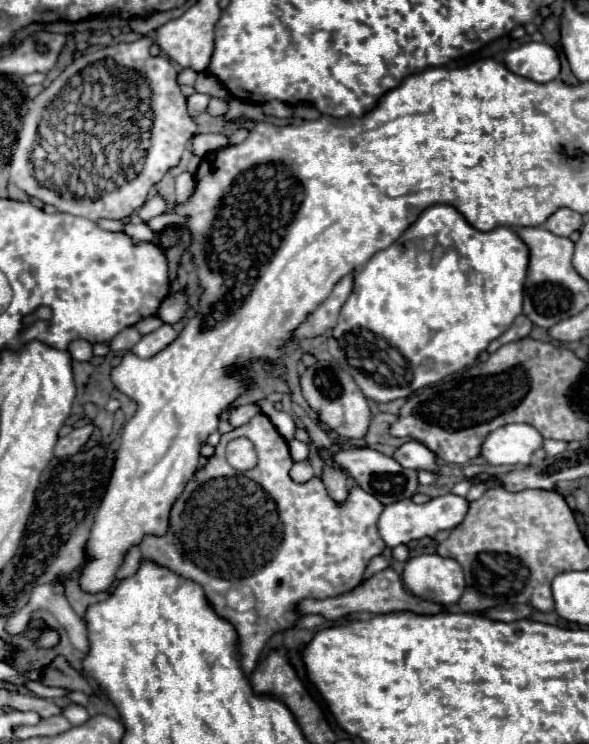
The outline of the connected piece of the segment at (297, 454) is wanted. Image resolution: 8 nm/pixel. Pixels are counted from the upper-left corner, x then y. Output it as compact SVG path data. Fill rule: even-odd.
M298 439L290 441L290 455L292 455L292 461L308 461L310 457L310 447Z

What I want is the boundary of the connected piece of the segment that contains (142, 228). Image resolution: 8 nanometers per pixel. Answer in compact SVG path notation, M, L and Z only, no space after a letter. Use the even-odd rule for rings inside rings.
M128 223L126 227L124 227L124 231L134 239L134 241L152 241L152 239L156 239L156 233L148 227L148 223Z

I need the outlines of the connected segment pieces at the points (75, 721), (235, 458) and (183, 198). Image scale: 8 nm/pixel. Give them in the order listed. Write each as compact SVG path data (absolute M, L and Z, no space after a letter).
M70 703L68 707L62 707L62 715L72 723L72 725L82 725L84 721L88 721L88 711L84 705L76 705Z
M246 437L232 439L226 447L226 459L234 469L248 471L256 465L256 451L254 445Z
M182 173L176 179L176 205L186 203L194 193L194 177L188 173Z

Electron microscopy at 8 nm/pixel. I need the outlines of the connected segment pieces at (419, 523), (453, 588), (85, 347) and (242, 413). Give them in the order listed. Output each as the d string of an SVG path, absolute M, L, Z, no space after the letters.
M452 493L436 497L424 505L416 505L412 499L396 501L396 503L384 507L384 511L378 519L378 531L388 547L396 547L396 545L402 545L402 543L408 543L414 539L422 539L422 537L434 537L442 529L454 529L456 525L460 525L462 519L466 517L468 505L470 503L466 497L458 497Z
M438 553L408 559L402 581L412 595L440 605L454 605L464 593L464 573L460 565Z
M76 339L68 345L68 353L74 361L90 361L92 357L92 343L84 341L84 339Z
M250 403L250 405L242 405L242 407L236 407L236 409L230 411L230 419L228 419L228 423L230 423L232 427L240 427L240 425L248 423L258 411L260 411L260 409L258 409L254 403Z

